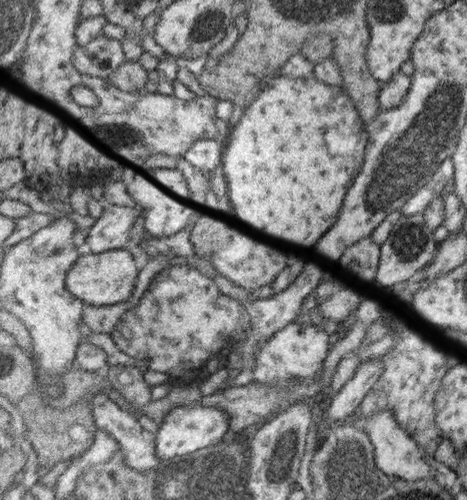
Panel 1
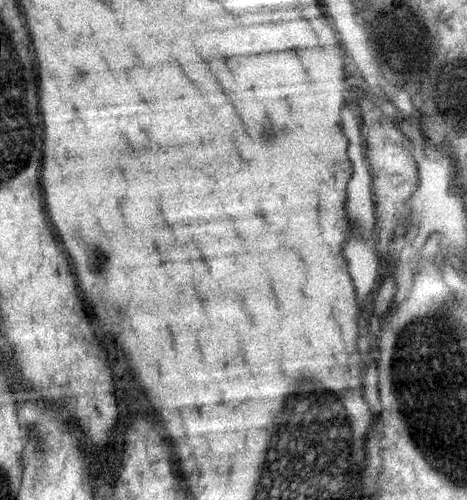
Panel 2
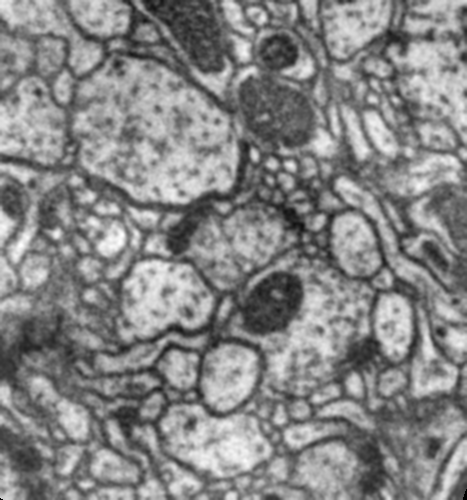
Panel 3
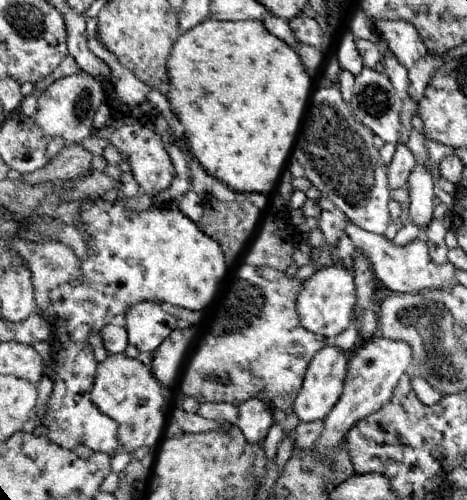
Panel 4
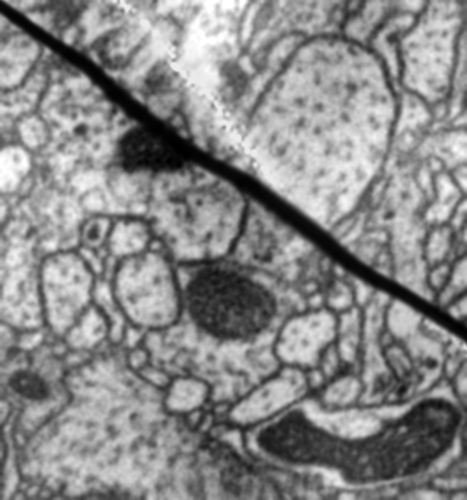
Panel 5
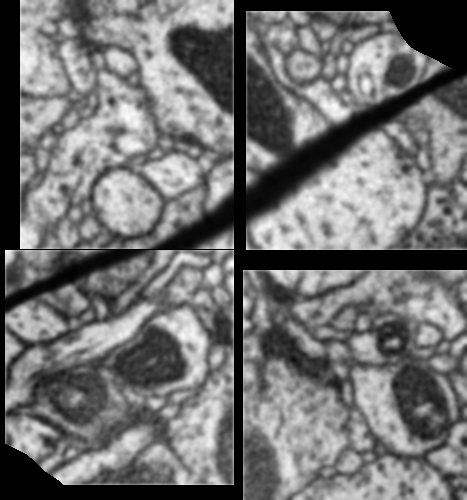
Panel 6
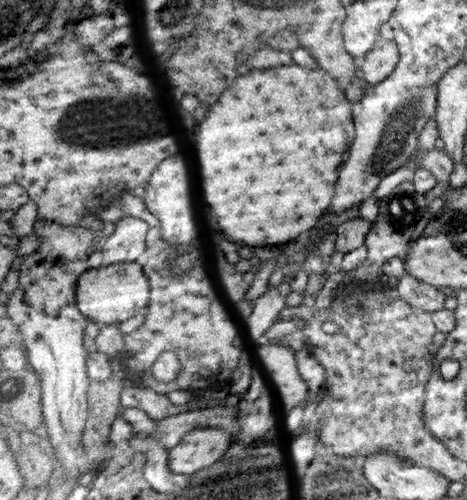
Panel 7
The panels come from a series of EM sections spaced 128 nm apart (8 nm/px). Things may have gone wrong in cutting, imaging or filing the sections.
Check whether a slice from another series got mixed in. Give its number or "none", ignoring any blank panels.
2

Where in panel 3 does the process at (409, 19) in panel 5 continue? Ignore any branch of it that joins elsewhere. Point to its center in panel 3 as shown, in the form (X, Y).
(25, 4)

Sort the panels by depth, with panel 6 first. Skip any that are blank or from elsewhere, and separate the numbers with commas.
6, 7, 1, 3, 4, 5

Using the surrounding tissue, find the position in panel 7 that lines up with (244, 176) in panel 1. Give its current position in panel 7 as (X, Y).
(225, 164)

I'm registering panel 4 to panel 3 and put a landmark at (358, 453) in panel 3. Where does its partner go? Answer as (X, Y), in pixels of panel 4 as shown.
(216, 483)

